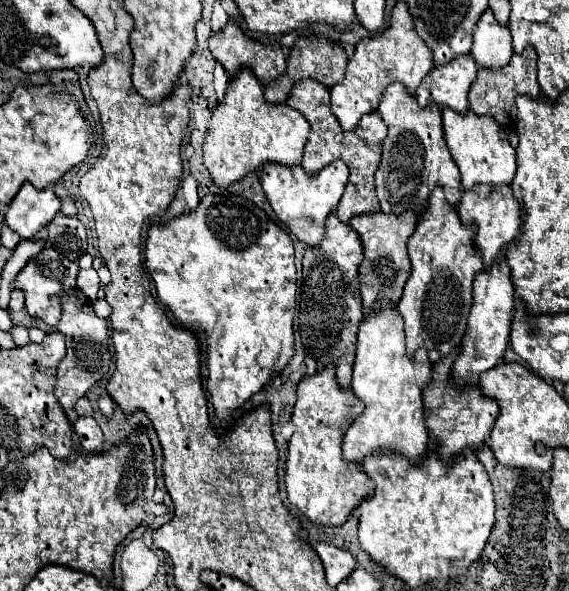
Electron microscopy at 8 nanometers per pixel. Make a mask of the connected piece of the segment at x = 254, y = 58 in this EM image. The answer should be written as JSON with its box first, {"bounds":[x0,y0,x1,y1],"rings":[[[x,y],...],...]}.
{"bounds":[209,21,285,85],"rings":[[[229,21],[227,27],[225,27],[221,33],[211,35],[211,39],[209,39],[209,51],[211,51],[211,55],[223,65],[225,73],[227,73],[231,79],[235,79],[235,77],[239,75],[239,71],[251,69],[261,85],[269,85],[271,81],[279,79],[279,77],[285,73],[285,55],[283,55],[281,45],[279,45],[279,43],[267,43],[267,45],[265,45],[265,43],[261,43],[261,41],[253,41],[253,39],[249,39],[249,37],[241,31],[241,27],[239,27],[237,23],[233,23],[233,21]]]}

